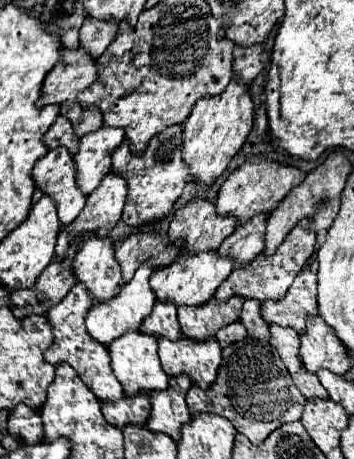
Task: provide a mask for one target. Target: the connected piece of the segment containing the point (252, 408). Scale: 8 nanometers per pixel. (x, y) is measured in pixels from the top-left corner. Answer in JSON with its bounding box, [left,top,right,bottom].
[185,337,305,443]

